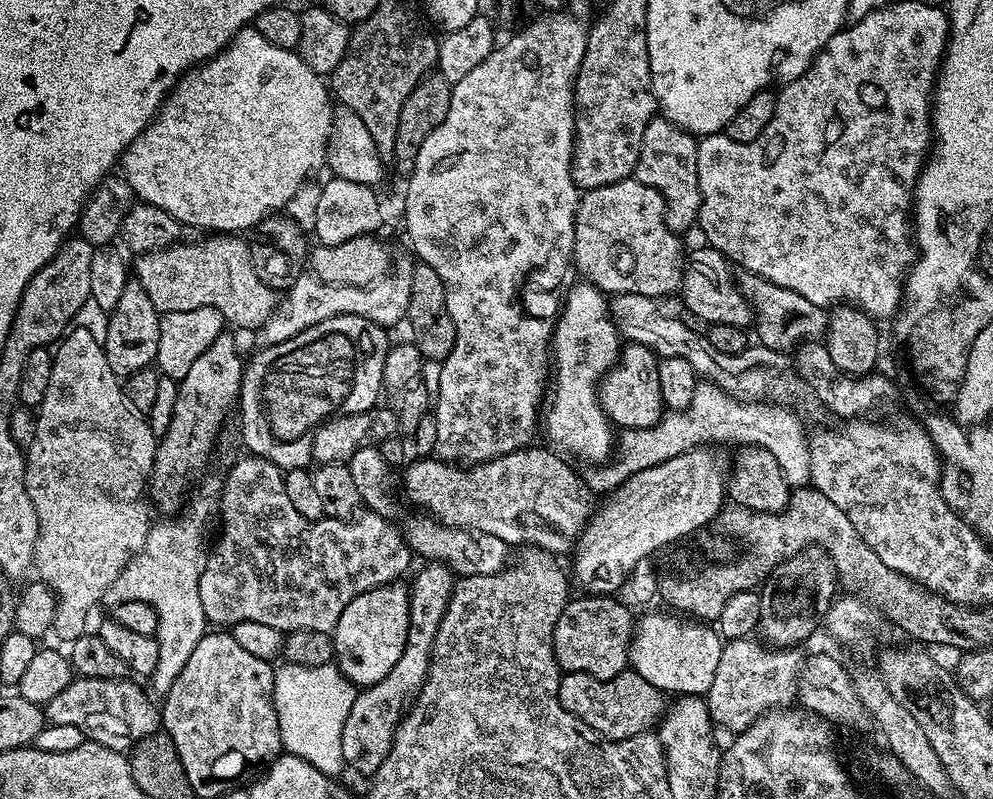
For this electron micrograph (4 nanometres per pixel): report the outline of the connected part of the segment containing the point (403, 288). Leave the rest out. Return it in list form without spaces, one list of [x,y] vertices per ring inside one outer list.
[[[393,271],[391,275],[366,288],[350,286],[349,284],[328,284],[320,280],[315,274],[303,274],[296,282],[283,293],[282,299],[277,303],[276,309],[266,318],[266,322],[258,329],[260,344],[281,344],[322,322],[326,318],[335,316],[362,316],[373,320],[375,324],[389,326],[405,319],[410,306],[410,288],[412,286],[411,271]]]

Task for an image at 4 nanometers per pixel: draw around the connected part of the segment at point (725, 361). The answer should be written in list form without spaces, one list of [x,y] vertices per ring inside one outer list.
[[[621,292],[611,301],[610,315],[625,341],[648,347],[660,358],[680,356],[693,367],[697,377],[714,378],[715,383],[735,399],[785,406],[793,403],[791,400],[802,384],[787,355],[771,352],[763,346],[749,347],[738,358],[718,354],[708,345],[707,339],[701,333],[690,330],[679,315],[667,316],[656,304],[659,303],[653,297],[629,292]]]

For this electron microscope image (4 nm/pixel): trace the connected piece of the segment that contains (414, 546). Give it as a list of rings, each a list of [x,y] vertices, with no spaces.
[[[420,515],[424,516],[412,516],[402,524],[404,539],[408,541],[409,549],[417,557],[425,556],[425,561],[446,564],[462,578],[502,572],[509,563],[510,545],[502,538],[494,538],[494,534],[469,532],[467,528],[449,528],[447,524],[440,523],[431,515]]]

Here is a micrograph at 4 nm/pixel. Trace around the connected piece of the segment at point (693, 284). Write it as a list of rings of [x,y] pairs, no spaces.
[[[703,247],[687,253],[682,285],[682,297],[684,296],[685,304],[683,307],[689,312],[698,314],[698,318],[702,318],[708,324],[725,324],[747,329],[754,320],[752,303],[744,297],[734,276],[732,280],[731,270],[733,269],[730,267],[728,257],[723,256],[714,247]]]

